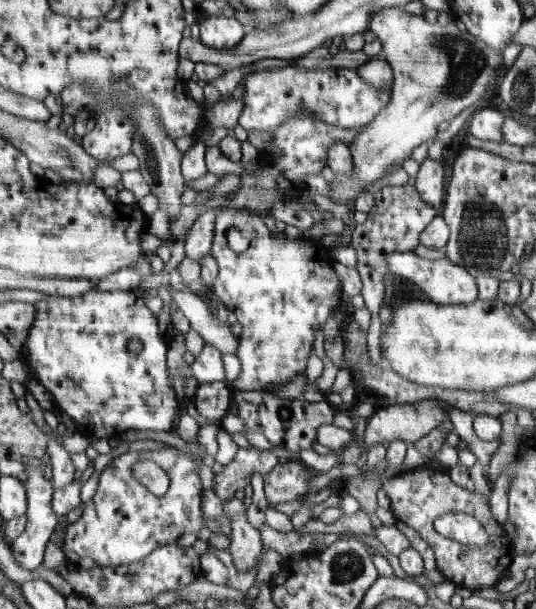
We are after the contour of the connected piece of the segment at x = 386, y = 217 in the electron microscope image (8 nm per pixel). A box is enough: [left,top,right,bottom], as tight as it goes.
[351,182,441,317]

